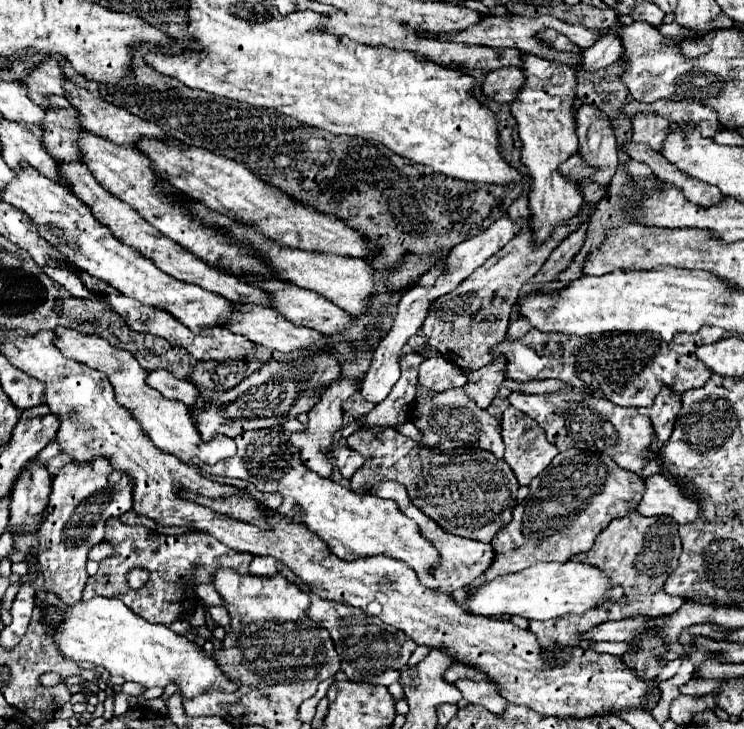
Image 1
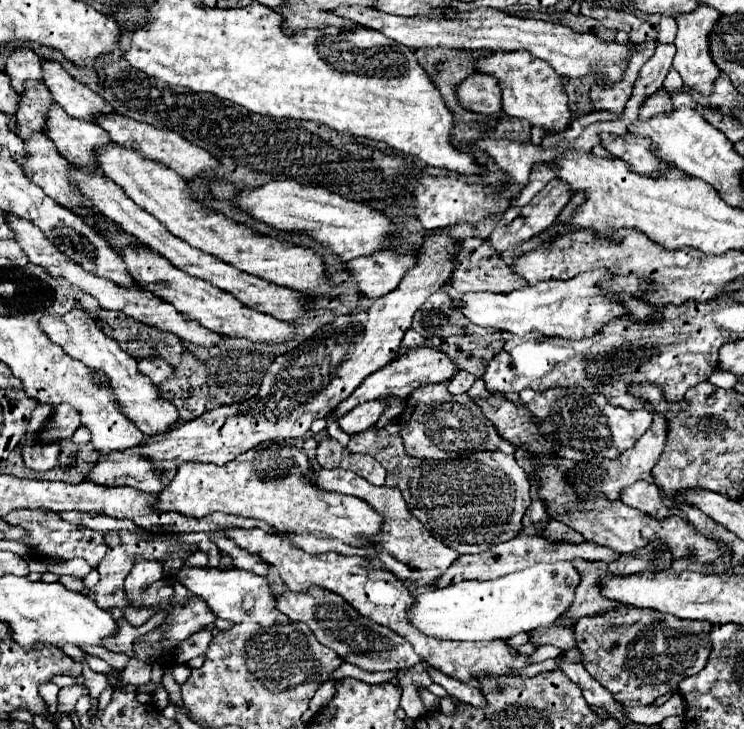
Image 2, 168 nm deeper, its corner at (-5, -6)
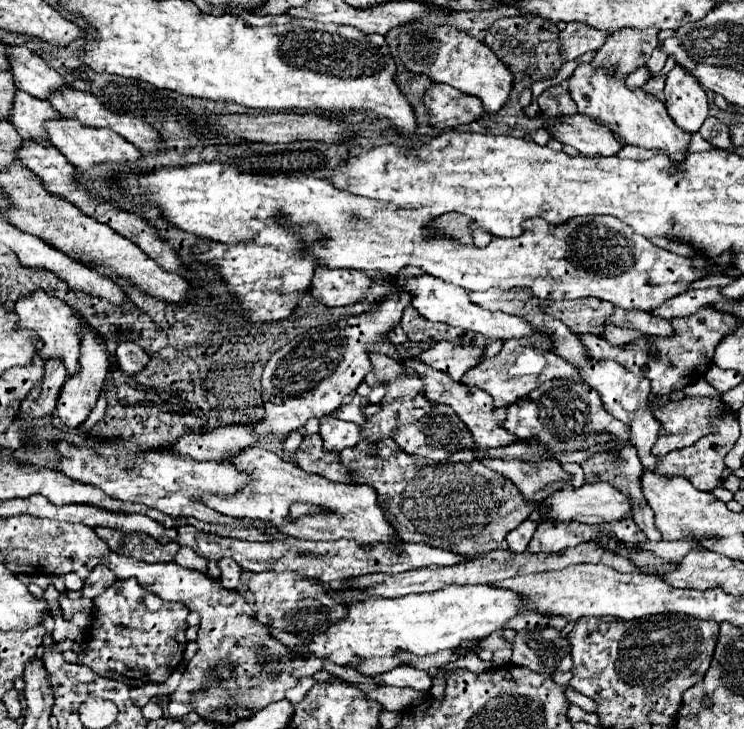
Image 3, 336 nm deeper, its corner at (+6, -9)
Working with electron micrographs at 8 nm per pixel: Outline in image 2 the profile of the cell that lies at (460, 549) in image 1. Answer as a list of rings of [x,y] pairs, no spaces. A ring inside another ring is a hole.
[[[313,470],[309,474],[309,478],[315,484],[319,484],[323,490],[331,490],[331,492],[339,492],[339,494],[351,494],[351,496],[365,500],[379,514],[385,516],[383,532],[377,538],[373,538],[373,542],[379,544],[379,558],[381,558],[383,566],[387,570],[395,572],[395,576],[409,580],[409,582],[417,582],[419,588],[429,590],[431,586],[435,588],[435,582],[445,574],[445,570],[451,566],[451,562],[455,562],[455,558],[459,558],[453,548],[439,542],[435,536],[431,536],[431,532],[425,526],[421,526],[421,522],[409,512],[399,490],[387,488],[387,486],[373,486],[365,478],[351,474],[347,470]]]

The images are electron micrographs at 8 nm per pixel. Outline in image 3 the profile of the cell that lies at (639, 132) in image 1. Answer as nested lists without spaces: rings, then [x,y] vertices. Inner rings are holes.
[[[654,77],[652,81],[648,81],[648,85],[644,85],[644,91],[652,93],[660,101],[664,101],[664,81],[666,81],[666,77]]]

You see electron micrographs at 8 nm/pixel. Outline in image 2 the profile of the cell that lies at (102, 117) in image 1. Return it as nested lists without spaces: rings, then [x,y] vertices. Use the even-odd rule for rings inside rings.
[[[43,60],[43,72],[45,72],[45,86],[51,90],[55,102],[69,116],[97,124],[97,116],[115,114],[115,110],[107,100],[103,100],[93,90],[89,90],[85,84],[73,80],[61,68],[59,62]]]

